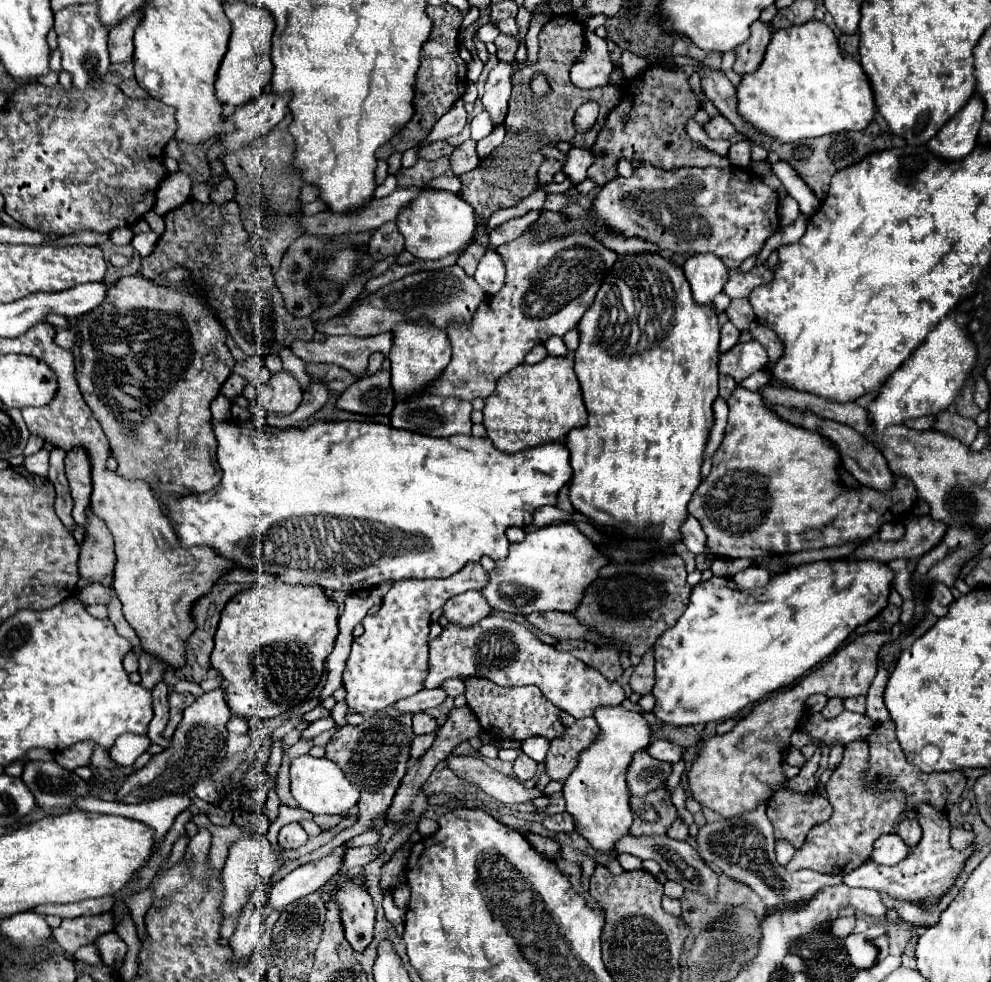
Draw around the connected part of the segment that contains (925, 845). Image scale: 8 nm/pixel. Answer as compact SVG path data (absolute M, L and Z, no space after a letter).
M920 804L920 808L916 808L916 818L924 830L924 836L902 862L898 862L896 866L882 866L868 860L846 874L844 884L848 884L850 888L872 888L876 892L886 892L894 900L906 900L916 906L936 906L942 896L954 886L956 878L964 870L966 860L974 854L974 848L970 846L964 852L956 852L948 842L948 818L942 812L936 812L936 808L930 808L930 804Z

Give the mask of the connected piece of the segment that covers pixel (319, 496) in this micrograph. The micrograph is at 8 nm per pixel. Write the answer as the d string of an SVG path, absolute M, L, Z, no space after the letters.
M228 420L222 424L212 424L214 436L218 440L218 452L216 460L222 468L222 480L212 490L196 496L182 496L174 500L168 496L162 500L162 506L168 514L168 518L174 522L176 536L180 538L180 544L184 548L190 546L212 546L222 556L232 560L236 566L242 566L246 570L264 570L270 574L278 574L280 582L286 584L320 584L326 592L334 590L346 590L356 592L370 586L380 584L380 580L408 580L408 578L448 578L462 570L468 562L480 562L482 556L488 556L492 560L504 560L508 556L508 538L506 528L526 528L532 524L532 516L540 506L554 506L558 492L564 484L572 478L572 466L570 466L570 454L562 442L556 444L540 444L540 448L526 448L524 452L506 454L494 448L494 444L488 438L474 438L474 436L450 436L450 438L428 438L420 436L416 432L404 432L396 430L386 424L368 424L368 422L316 422L308 426L306 430L300 428L254 428L254 432L244 434L244 428L240 426L240 420Z

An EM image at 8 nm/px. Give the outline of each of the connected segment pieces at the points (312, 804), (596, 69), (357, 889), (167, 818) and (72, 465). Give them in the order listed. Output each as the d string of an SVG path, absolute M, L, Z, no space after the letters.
M302 754L290 764L290 792L294 800L310 814L344 814L358 802L360 788L352 786L344 772L328 758L314 758Z
M586 32L586 46L578 62L570 70L572 84L580 89L592 89L610 84L610 72L614 64L606 50L606 40L598 38L594 32Z
M346 882L344 888L336 892L336 902L340 904L346 940L350 942L354 952L364 952L364 948L372 942L376 916L370 894L362 886Z
M84 796L84 800L76 800L78 810L98 812L98 814L118 814L138 822L148 824L154 828L154 840L162 840L170 830L174 818L190 806L188 796L162 796L156 802L142 802L142 804L124 804L124 802L106 802L96 796Z
M74 448L72 452L66 454L66 476L70 482L72 490L72 500L74 500L74 522L76 524L86 524L86 508L90 504L90 492L92 492L92 474L90 474L90 464L88 464L88 454L84 448Z

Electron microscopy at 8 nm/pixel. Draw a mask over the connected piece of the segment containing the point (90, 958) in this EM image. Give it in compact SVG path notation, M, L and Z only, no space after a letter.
M94 944L78 948L78 952L74 954L74 958L82 960L82 962L86 962L86 964L92 964L92 966L96 966L96 964L102 964L102 960L100 960L100 954L98 954L98 948L96 948Z

